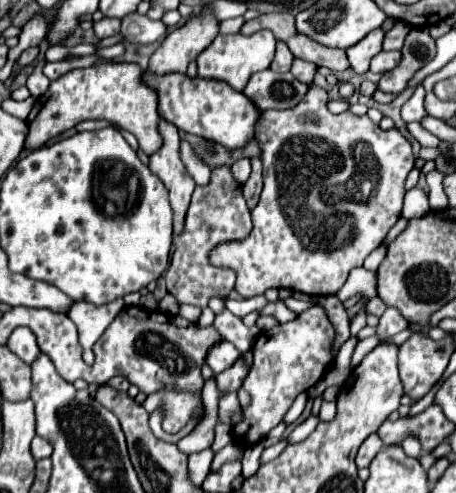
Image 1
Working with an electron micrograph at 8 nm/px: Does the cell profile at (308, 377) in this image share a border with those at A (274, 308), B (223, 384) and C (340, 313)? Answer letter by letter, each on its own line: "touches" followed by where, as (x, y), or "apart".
A: touches (289, 321)
B: touches (245, 377)
C: touches (332, 325)

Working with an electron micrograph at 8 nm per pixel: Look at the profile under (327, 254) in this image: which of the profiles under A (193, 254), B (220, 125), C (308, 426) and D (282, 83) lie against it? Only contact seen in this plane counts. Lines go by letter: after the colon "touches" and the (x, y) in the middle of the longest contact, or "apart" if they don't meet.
A: touches (231, 241)
B: touches (255, 125)
C: apart
D: touches (288, 108)

